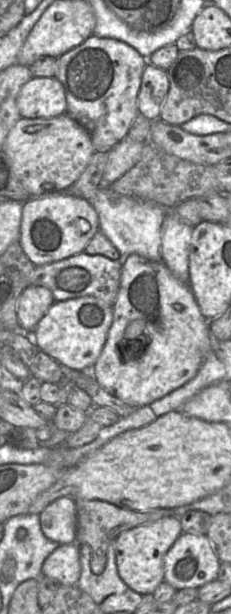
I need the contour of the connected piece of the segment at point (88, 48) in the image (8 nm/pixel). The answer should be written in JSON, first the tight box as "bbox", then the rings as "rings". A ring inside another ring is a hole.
{"bbox":[55,35,147,152],"rings":[[[96,35],[58,58],[55,78],[65,88],[66,114],[88,131],[96,152],[110,151],[127,136],[138,114],[137,98],[147,60],[125,42]]]}

